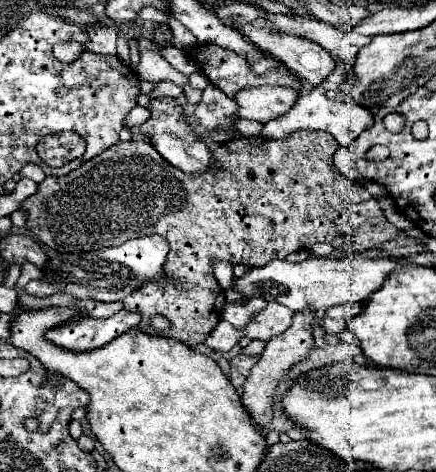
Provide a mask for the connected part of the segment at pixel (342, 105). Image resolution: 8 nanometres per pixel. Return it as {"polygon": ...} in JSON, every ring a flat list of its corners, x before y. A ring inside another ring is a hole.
{"polygon":[[335,58,335,62,337,62,335,72,327,80,323,80,317,88,313,88,311,92,301,94,297,104,283,118,277,118,277,120,263,124,265,138,285,138,295,130,309,128,309,130,325,130,325,132,333,134,341,146,351,148,355,144,355,140,359,138,359,134,373,126,373,122,375,122,373,114,367,108,357,106,357,102,349,102,349,98,345,98,345,94,341,94,345,64,339,62,339,58]]}

